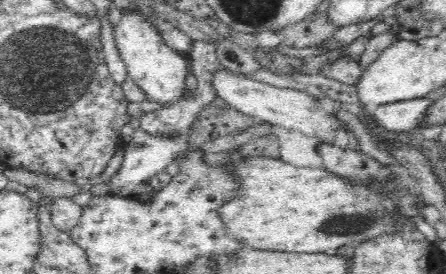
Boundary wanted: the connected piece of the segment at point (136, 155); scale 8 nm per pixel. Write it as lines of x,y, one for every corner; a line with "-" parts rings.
136,128
131,140
124,145
125,152
123,155
120,169
107,181
110,193
115,196
126,197
132,193
132,185
140,185
148,179
152,179
156,173
165,171
165,169
178,160
178,155
189,151
189,143
174,142
175,137
167,135
150,135
144,130

